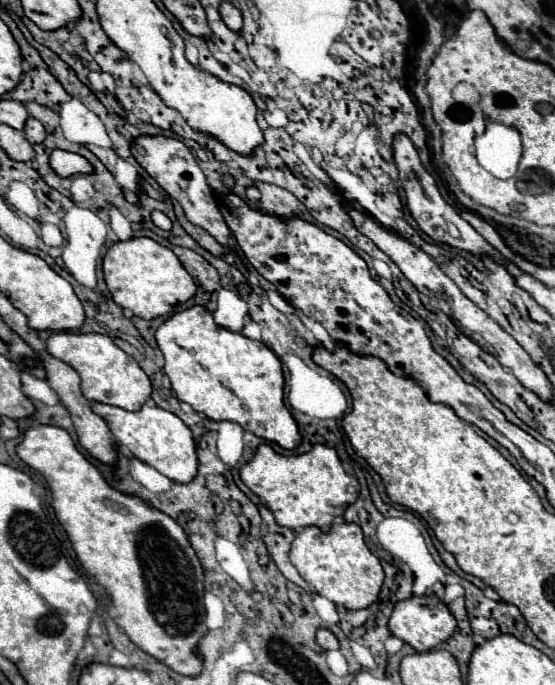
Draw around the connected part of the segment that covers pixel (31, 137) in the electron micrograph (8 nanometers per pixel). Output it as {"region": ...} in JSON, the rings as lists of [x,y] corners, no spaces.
{"region":[[[28,118],[28,122],[26,122],[26,126],[24,126],[24,132],[26,132],[26,138],[28,138],[28,142],[32,142],[32,144],[40,144],[40,142],[44,142],[44,138],[46,138],[46,132],[44,132],[44,126],[36,120],[36,118]]]}

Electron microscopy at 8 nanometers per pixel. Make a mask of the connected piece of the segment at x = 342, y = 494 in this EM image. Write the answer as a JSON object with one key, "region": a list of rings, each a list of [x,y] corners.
{"region":[[[260,444],[254,458],[240,468],[240,478],[272,510],[276,522],[290,530],[318,526],[328,532],[334,518],[358,498],[360,488],[358,480],[342,468],[336,450],[326,444],[316,444],[300,456],[284,456],[274,452],[270,444]]]}

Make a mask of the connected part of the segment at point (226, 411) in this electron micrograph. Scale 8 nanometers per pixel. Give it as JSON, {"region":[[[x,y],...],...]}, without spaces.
{"region":[[[192,306],[188,310],[176,312],[170,316],[158,330],[156,330],[158,348],[164,354],[164,372],[172,382],[172,390],[176,392],[178,400],[188,402],[196,412],[212,420],[230,420],[240,424],[244,430],[256,434],[258,438],[270,440],[280,444],[282,448],[296,448],[302,440],[298,432],[298,424],[290,410],[284,404],[284,372],[280,358],[258,340],[250,340],[238,332],[230,332],[218,326],[204,306]]]}

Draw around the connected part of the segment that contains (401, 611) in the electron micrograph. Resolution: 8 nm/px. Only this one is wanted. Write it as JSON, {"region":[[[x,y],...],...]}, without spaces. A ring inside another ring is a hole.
{"region":[[[436,594],[412,596],[408,600],[396,602],[388,628],[394,636],[398,636],[406,644],[410,644],[416,652],[424,652],[424,650],[436,648],[440,642],[448,640],[456,632],[456,618],[450,612],[450,608],[446,606],[446,602],[442,598],[438,598]]]}

